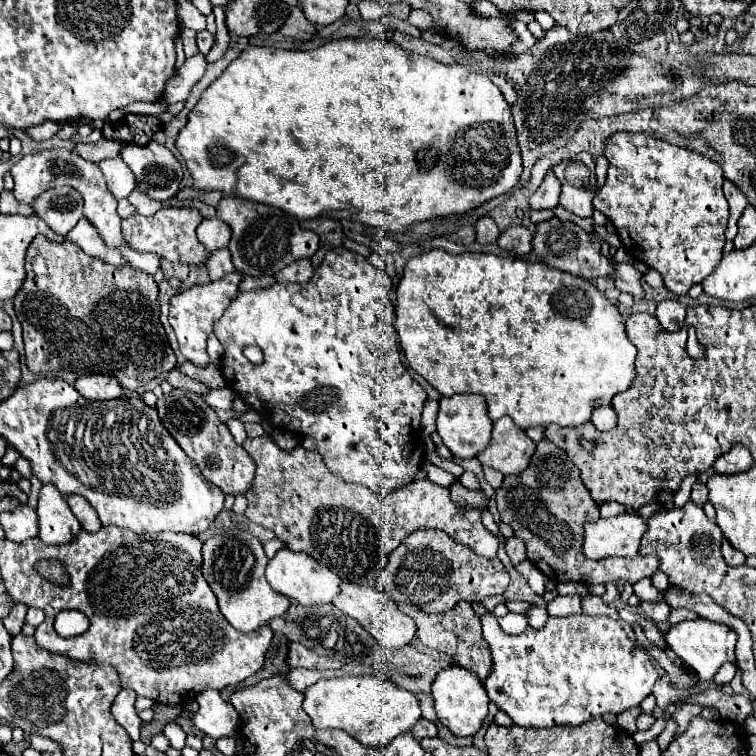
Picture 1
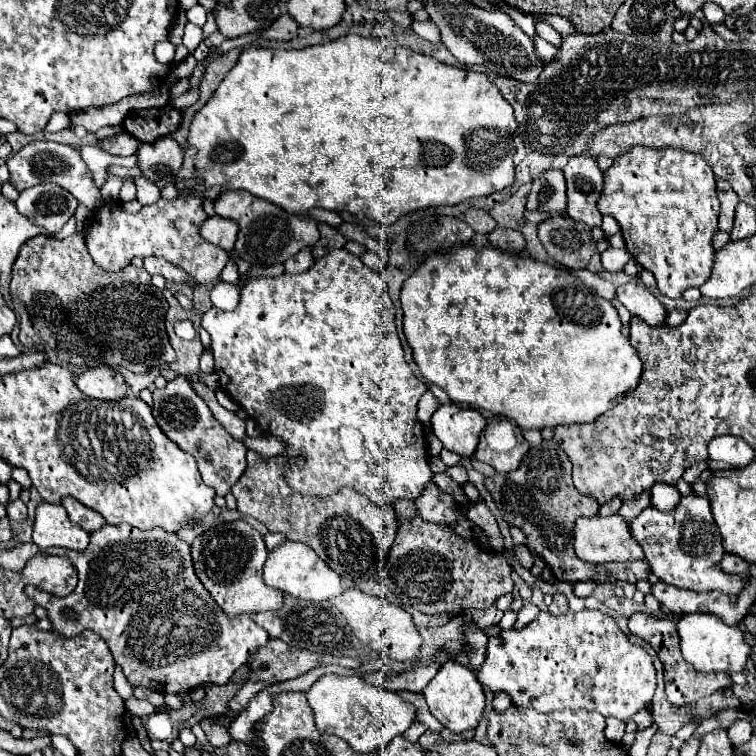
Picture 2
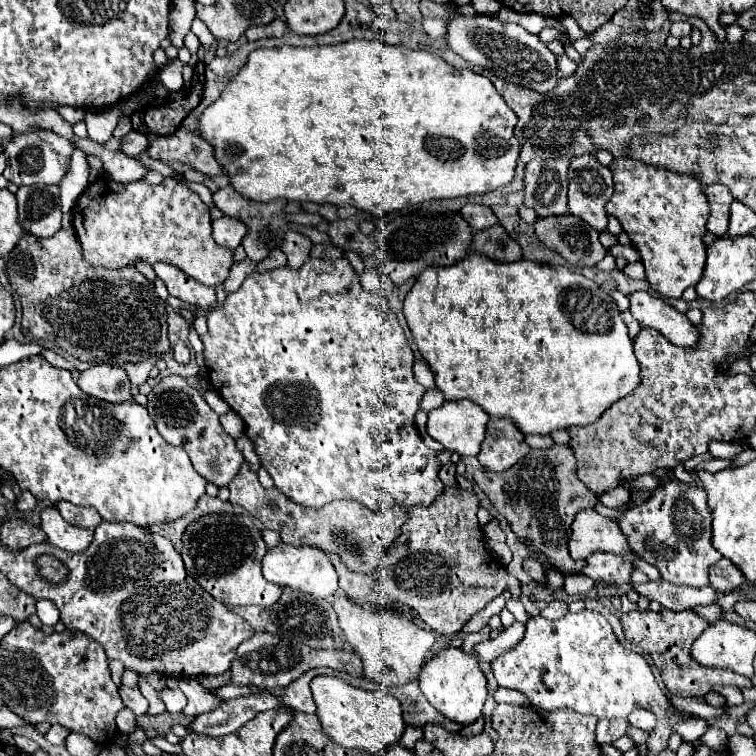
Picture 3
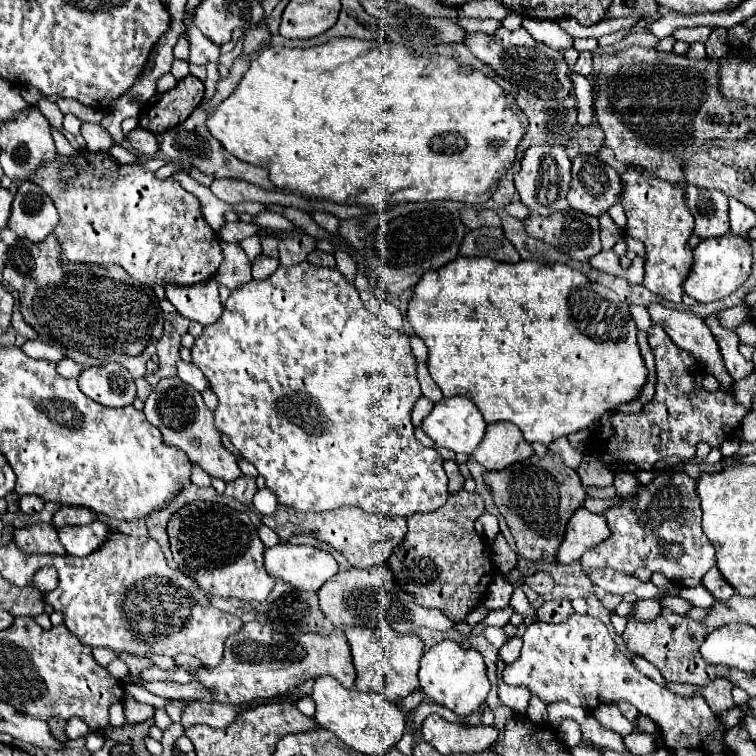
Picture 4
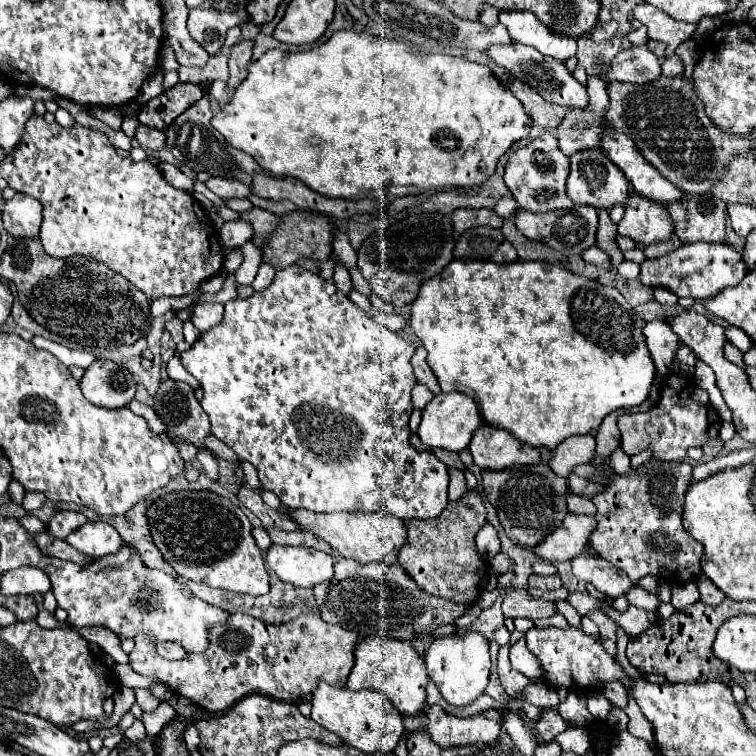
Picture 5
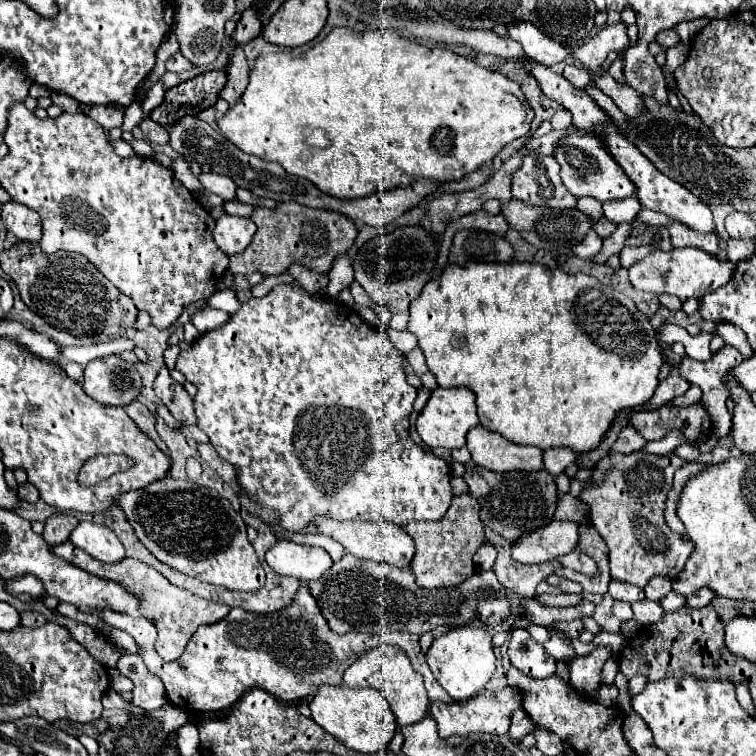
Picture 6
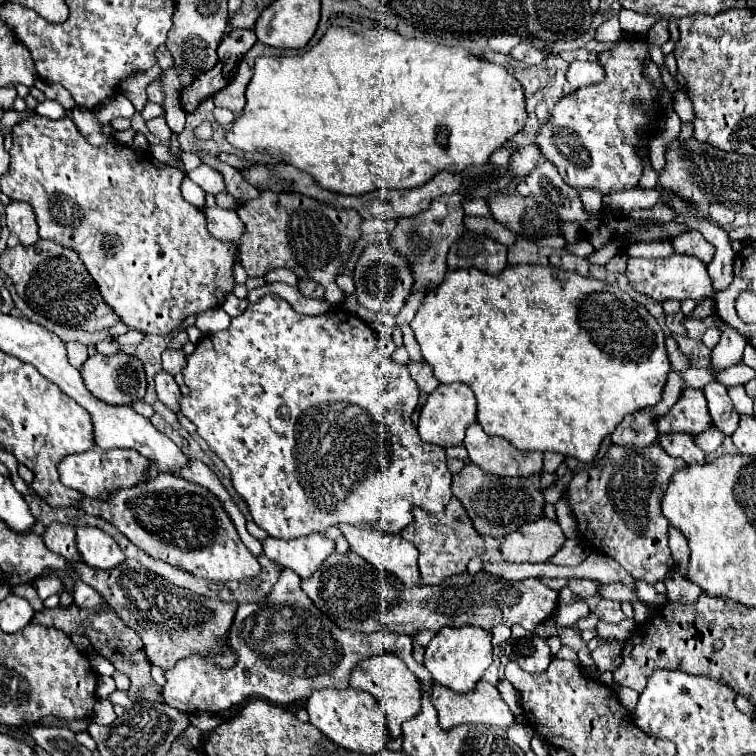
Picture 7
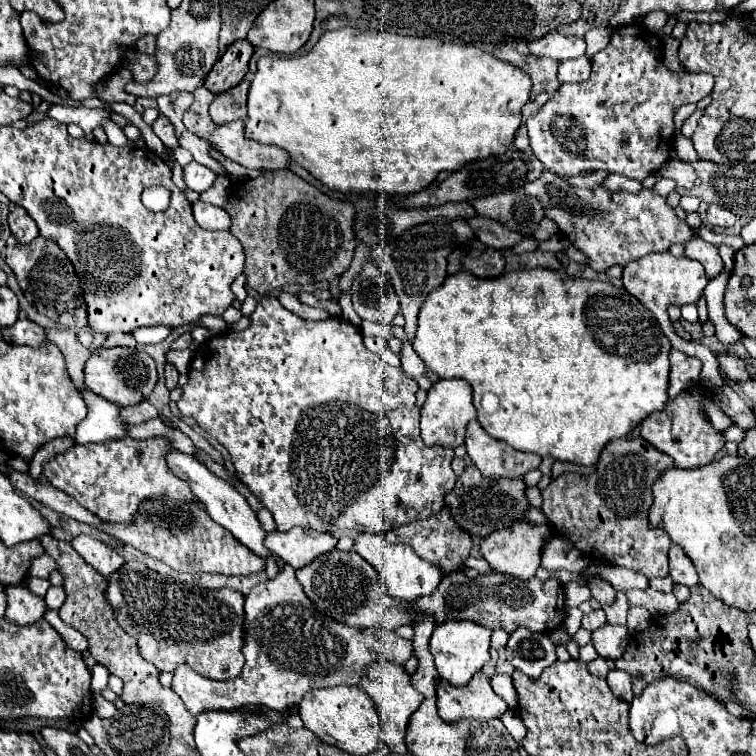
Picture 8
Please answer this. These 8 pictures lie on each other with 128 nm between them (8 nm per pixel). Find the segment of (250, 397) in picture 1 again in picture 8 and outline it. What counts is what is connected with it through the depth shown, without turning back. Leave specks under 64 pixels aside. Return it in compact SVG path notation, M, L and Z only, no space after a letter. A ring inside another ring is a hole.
M274 294L264 296L256 310L250 316L250 326L242 332L222 332L214 334L210 340L206 340L188 372L188 384L184 386L182 398L176 402L178 410L184 416L192 416L198 426L208 432L212 438L216 438L230 454L234 464L236 478L250 488L250 492L262 502L266 510L270 510L276 530L288 532L294 526L316 530L316 532L334 532L338 528L354 528L358 532L370 532L370 534L388 534L392 528L398 528L402 524L408 524L412 520L428 518L440 512L446 506L444 496L454 488L456 474L450 468L450 462L454 458L452 448L438 448L438 446L426 446L420 438L420 410L416 408L416 392L418 382L402 372L402 368L388 366L378 354L370 352L364 342L360 330L344 320L342 316L332 316L322 322L304 320L296 314L288 312Z

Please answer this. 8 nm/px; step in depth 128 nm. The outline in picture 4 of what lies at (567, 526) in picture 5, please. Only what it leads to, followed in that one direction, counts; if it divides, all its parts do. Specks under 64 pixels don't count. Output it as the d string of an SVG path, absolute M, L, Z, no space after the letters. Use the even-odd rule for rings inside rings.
M586 508L576 510L568 522L564 542L558 550L558 562L570 564L574 560L580 560L580 556L586 550L608 540L608 536L610 532L608 532L608 522L604 520L604 516L592 514Z

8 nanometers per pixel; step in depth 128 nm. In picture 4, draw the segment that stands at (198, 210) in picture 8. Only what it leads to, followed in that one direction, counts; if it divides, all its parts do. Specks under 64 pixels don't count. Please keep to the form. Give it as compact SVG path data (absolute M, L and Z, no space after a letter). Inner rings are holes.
M228 222L228 224L224 224L224 226L220 228L218 236L220 236L222 242L228 242L228 244L234 242L234 244L238 244L238 242L242 242L242 240L248 238L248 236L258 236L260 230L262 230L262 228L256 226L256 224L246 224L246 222Z

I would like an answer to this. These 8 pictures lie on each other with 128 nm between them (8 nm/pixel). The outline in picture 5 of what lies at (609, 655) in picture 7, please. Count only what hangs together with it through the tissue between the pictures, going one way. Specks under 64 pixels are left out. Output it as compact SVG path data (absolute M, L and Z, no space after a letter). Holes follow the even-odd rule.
M612 682L612 684L606 684L602 688L602 694L618 708L626 708L628 706L628 696L626 696L626 690L624 686L620 686L618 682Z

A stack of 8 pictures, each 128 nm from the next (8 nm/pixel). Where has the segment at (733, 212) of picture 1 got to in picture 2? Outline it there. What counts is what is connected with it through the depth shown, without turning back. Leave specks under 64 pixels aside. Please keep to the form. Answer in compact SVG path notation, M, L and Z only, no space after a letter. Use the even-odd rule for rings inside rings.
M718 180L718 198L720 198L720 230L730 232L734 226L734 210L740 198L724 180Z

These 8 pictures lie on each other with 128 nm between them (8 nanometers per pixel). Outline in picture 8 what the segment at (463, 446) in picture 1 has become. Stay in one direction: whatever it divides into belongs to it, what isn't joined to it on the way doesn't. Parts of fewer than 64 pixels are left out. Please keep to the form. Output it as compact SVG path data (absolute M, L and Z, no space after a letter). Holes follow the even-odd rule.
M454 378L454 380L438 380L430 390L428 390L428 398L420 410L422 420L420 420L420 428L422 428L422 440L426 446L448 446L448 448L456 448L464 442L464 432L466 432L466 424L470 420L476 418L476 408L472 404L472 388L466 380Z

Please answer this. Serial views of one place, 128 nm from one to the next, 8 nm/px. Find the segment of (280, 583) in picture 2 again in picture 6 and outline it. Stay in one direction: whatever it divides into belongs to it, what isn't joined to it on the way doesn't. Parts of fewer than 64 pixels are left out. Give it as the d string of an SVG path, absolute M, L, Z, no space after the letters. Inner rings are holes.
M278 540L268 550L266 562L272 570L280 572L280 576L292 576L302 582L320 578L332 566L332 558L326 550L288 540Z

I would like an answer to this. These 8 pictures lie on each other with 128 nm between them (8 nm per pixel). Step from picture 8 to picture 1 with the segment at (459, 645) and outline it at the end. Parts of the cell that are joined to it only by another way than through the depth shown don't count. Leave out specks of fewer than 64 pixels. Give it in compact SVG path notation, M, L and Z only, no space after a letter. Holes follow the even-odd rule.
M450 666L438 672L432 684L432 696L434 696L434 706L440 722L446 724L454 736L474 736L480 730L488 714L490 700L488 694L484 692L484 684L480 682L480 678L474 676L474 672L468 672L466 668L460 666Z

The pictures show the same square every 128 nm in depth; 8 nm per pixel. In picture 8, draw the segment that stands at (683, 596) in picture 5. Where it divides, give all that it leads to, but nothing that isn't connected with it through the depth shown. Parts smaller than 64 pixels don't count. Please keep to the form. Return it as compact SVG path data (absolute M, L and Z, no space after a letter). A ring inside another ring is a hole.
M590 564L588 572L606 578L616 590L630 590L630 588L638 588L638 590L648 590L648 580L632 570L620 568L620 566L610 566L610 564Z

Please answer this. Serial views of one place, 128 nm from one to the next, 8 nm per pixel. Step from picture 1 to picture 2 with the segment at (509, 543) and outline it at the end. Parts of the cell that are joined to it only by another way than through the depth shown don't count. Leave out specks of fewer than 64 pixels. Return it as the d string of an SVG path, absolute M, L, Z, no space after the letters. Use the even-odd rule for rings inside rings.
M524 544L514 546L514 554L516 554L518 562L520 562L524 568L532 568L532 564L534 564L534 556L530 554L530 550L528 550Z

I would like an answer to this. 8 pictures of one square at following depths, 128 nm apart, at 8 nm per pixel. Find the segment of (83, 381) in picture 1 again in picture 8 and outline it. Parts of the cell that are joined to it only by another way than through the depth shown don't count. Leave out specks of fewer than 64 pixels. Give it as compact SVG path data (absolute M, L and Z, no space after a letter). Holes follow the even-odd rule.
M98 348L92 352L84 366L86 386L96 392L98 396L112 400L118 406L130 406L142 402L154 388L158 374L154 360L144 352L136 348Z

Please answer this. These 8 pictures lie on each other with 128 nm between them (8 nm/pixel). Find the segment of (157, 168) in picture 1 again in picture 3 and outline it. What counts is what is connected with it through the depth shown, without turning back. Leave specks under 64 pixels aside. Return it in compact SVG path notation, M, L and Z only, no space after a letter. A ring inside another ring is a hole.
M178 128L170 136L150 136L150 146L146 154L152 160L190 164L193 169L206 176L224 174L212 154L212 146L196 132L184 132L182 128Z

